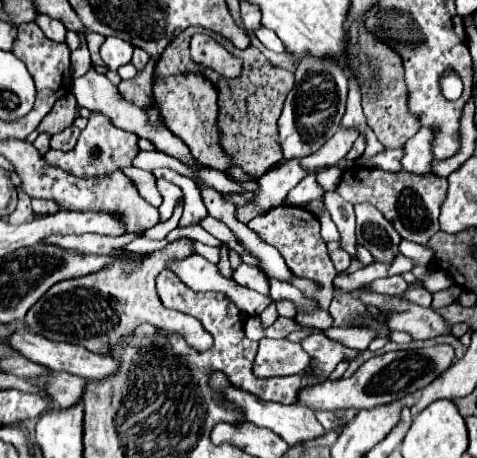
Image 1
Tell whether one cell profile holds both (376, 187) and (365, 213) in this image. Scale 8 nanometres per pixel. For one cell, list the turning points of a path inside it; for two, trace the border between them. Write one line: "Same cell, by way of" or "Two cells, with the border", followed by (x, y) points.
Two cells, with the border (353, 205), (358, 203), (374, 205), (394, 226), (401, 239)

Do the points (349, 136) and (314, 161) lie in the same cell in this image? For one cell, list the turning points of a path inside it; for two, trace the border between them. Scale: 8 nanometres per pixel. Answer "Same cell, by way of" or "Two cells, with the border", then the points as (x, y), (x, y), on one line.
Same cell, by way of (336, 152)

